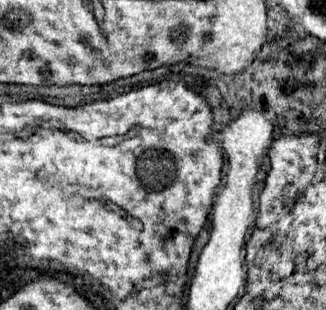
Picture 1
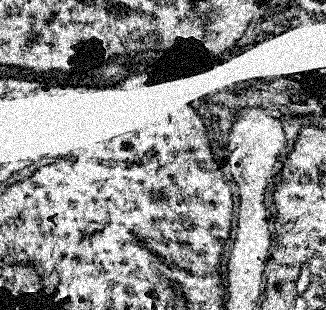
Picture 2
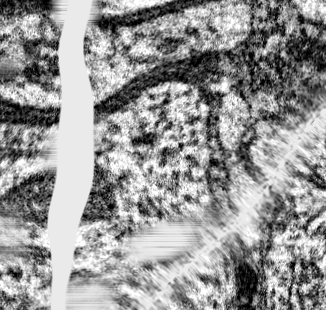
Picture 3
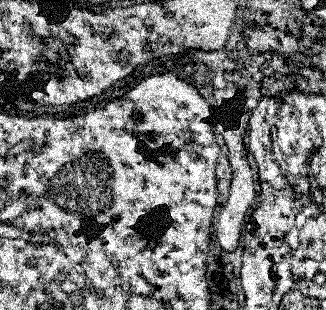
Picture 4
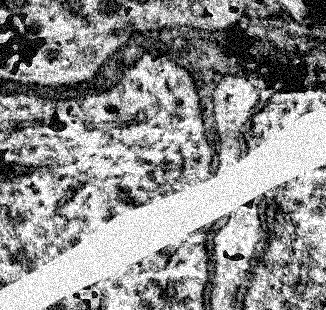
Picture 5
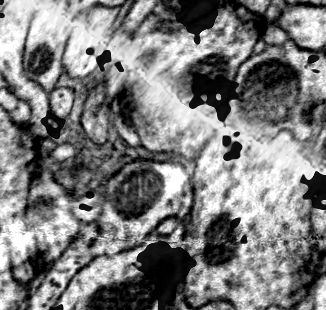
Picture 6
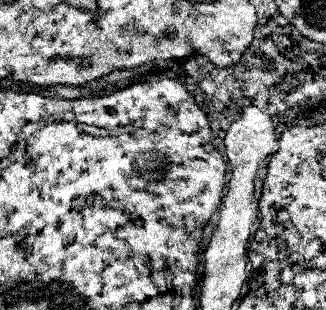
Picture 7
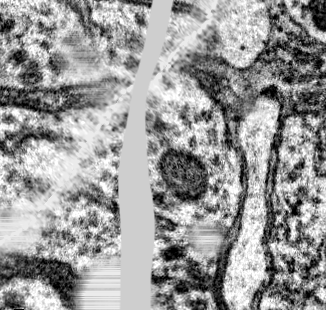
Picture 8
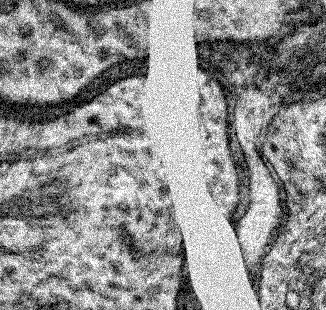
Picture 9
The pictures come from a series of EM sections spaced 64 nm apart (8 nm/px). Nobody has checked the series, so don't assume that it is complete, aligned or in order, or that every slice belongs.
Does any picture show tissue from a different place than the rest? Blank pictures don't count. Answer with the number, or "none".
6

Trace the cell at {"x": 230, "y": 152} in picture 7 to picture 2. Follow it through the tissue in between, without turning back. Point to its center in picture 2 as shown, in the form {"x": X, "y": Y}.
{"x": 256, "y": 145}

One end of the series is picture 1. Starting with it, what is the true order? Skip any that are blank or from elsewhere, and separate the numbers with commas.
1, 8, 7, 2, 5, 9, 3, 4

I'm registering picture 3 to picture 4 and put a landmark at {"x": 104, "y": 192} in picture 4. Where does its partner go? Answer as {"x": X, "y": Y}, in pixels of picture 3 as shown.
{"x": 110, "y": 199}

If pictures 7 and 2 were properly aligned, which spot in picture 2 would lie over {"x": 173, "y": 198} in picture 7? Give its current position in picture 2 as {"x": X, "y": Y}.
{"x": 185, "y": 231}

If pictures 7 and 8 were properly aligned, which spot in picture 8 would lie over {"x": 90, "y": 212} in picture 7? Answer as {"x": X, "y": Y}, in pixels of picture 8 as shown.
{"x": 86, "y": 209}

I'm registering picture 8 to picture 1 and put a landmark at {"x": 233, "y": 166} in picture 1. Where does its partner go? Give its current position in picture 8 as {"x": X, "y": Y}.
{"x": 250, "y": 168}

